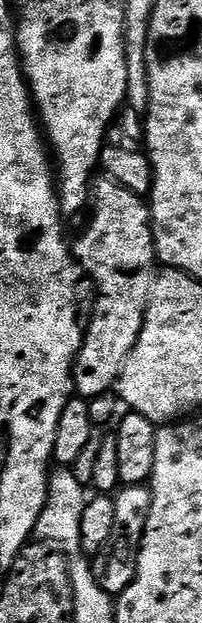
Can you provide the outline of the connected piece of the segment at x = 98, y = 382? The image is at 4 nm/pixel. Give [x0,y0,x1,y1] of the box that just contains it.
[71,179,155,397]

